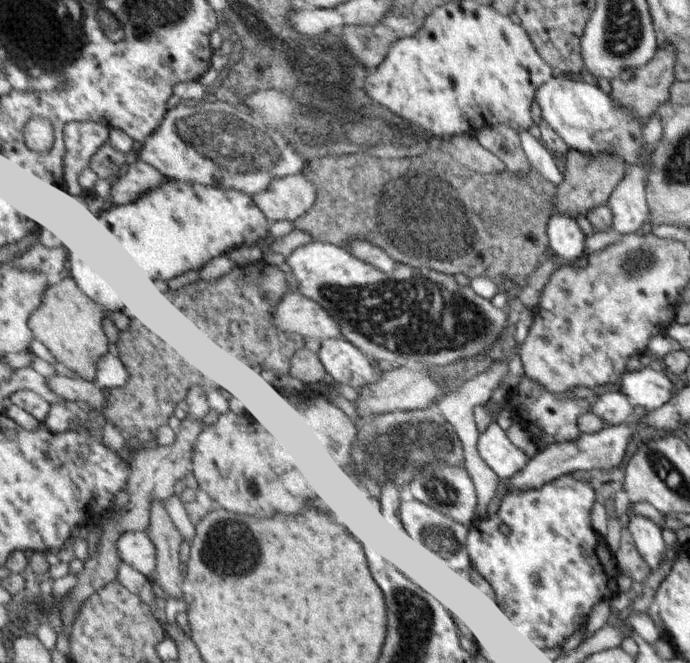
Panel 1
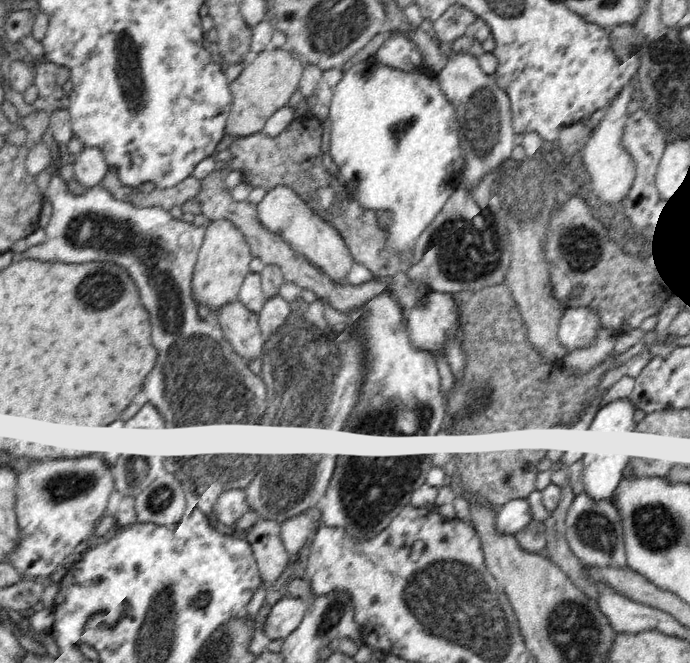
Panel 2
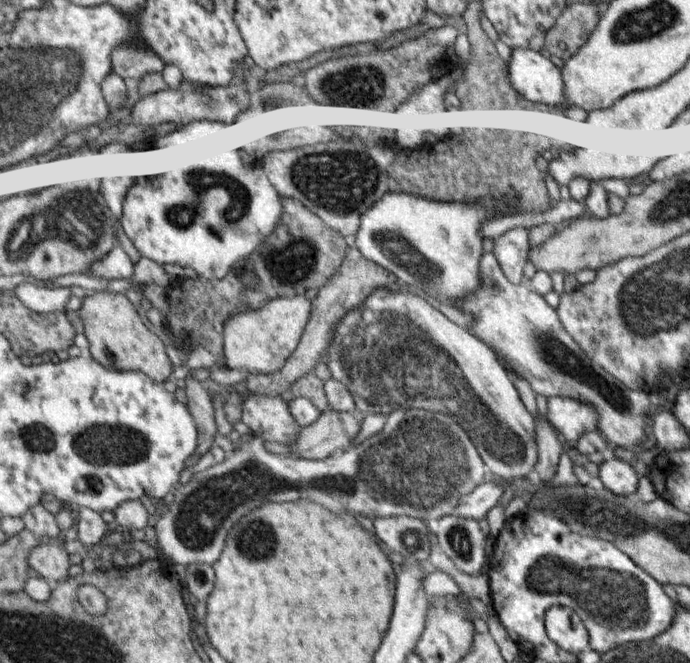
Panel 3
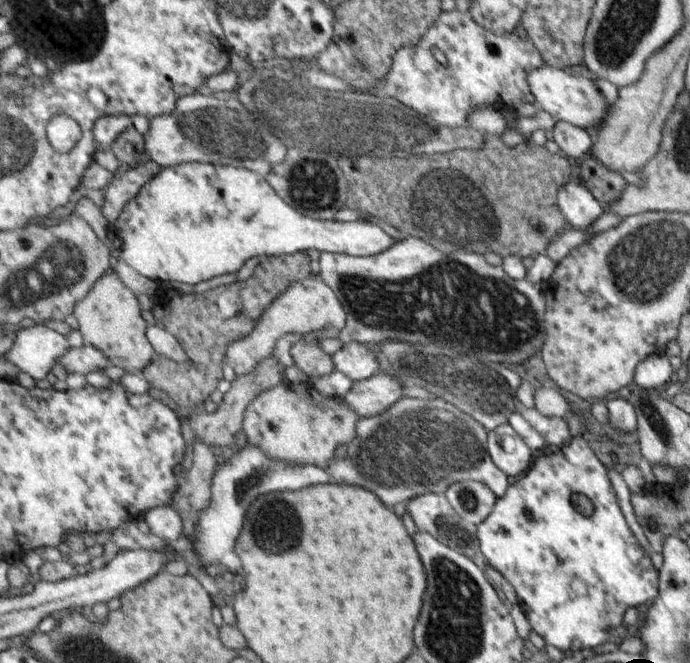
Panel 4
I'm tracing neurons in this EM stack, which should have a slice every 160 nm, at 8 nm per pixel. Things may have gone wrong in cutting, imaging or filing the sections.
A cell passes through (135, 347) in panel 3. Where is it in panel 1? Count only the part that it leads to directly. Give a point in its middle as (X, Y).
(72, 325)

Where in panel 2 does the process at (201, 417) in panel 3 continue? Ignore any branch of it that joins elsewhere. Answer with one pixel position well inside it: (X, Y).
(168, 200)

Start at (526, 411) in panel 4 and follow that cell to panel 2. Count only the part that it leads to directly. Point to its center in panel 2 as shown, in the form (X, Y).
(270, 557)

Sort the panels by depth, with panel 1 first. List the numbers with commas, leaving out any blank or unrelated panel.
1, 4, 2, 3

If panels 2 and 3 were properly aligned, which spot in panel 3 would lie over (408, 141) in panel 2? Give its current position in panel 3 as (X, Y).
(210, 200)

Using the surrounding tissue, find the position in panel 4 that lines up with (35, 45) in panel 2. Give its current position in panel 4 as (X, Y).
(38, 555)

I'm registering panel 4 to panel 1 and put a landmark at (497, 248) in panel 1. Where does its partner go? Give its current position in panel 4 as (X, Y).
(511, 238)

